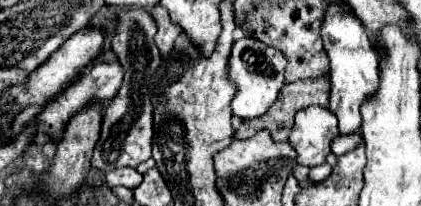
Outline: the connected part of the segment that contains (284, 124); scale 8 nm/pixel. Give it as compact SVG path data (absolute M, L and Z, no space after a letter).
M325 76L321 78L315 78L315 80L297 80L297 82L291 82L291 84L285 84L279 92L279 100L275 100L275 104L263 114L263 116L257 116L255 120L243 120L239 124L239 128L235 130L233 138L235 140L243 140L243 138L251 138L253 134L257 134L259 130L269 130L271 132L271 138L277 140L277 142L283 142L289 138L289 132L293 128L293 118L299 110L307 108L307 106L327 106L327 92L329 92L329 80Z

